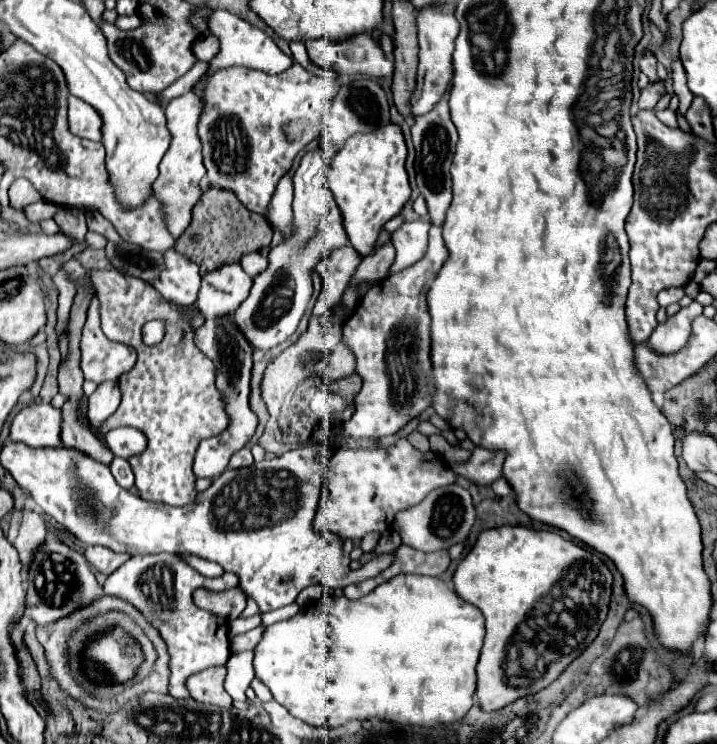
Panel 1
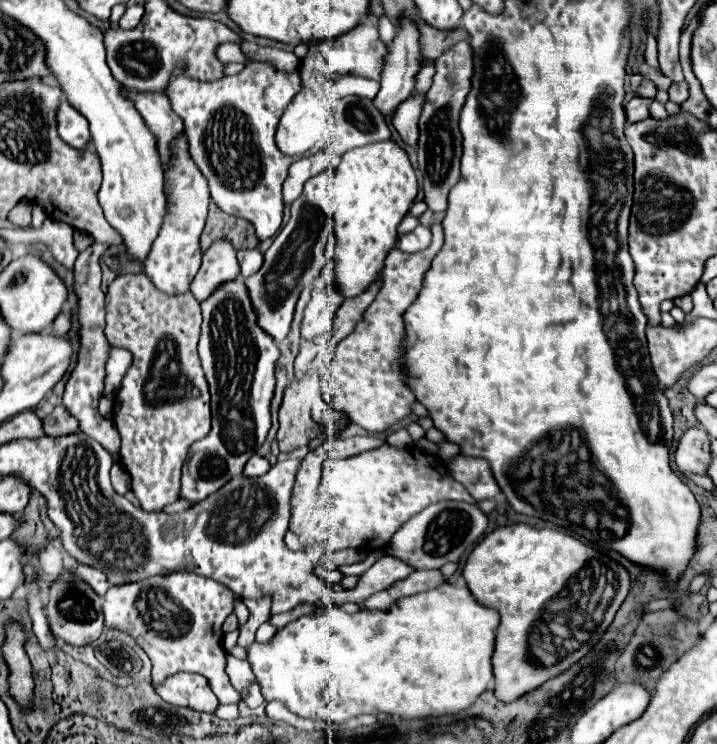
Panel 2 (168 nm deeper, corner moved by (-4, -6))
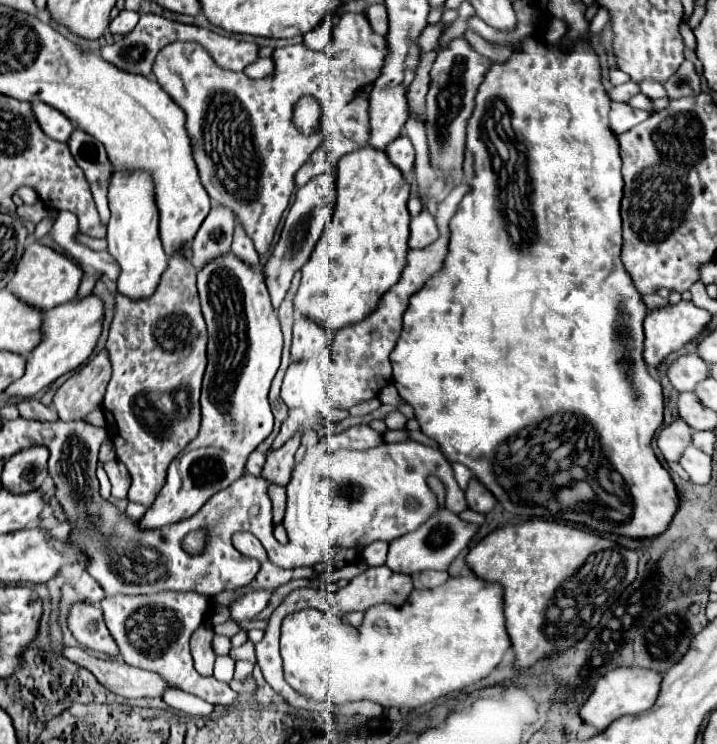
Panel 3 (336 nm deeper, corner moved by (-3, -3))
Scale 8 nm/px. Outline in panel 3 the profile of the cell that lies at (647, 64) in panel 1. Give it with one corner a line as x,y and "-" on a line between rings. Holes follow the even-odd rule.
629,81
625,85
619,85
619,87
613,87
613,89
607,91
609,99
611,101
619,101
619,103
627,103
635,93
639,93
639,85
633,83
633,81

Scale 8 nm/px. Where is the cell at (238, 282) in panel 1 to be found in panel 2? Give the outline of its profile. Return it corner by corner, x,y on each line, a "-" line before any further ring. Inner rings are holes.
218,240
214,242
208,252
202,256
202,266
192,282
192,294
196,296
198,302
206,300
220,288
220,284
226,284
228,280
236,280
240,274
238,260
236,260
236,250
228,240

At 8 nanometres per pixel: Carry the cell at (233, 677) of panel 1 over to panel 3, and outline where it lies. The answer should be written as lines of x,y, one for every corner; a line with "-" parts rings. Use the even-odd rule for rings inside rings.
217,657
215,673
213,673
215,679
229,683
233,679
233,667
235,667
235,661
231,657

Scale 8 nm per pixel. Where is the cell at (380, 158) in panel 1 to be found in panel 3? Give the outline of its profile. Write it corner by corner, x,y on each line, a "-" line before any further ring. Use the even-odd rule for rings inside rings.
361,147
359,151
349,153
337,165
337,205
331,223
325,227
319,243
315,245
307,265
301,269
301,283
293,299
295,315
307,317
309,321
321,325
329,335
335,335
339,329
363,321
373,313
381,297
399,281
405,259
409,251
409,211
407,211
409,183
403,179
403,173
391,165
385,157
385,151
375,151

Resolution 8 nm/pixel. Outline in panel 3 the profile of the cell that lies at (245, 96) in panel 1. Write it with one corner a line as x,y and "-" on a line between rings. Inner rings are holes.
171,43
157,55
153,75
187,115
187,131
191,137
193,157
201,175
201,183
207,189
209,197
221,205
227,205
237,215
247,235
253,239
259,257
263,257
269,251
281,215
289,205
291,193
295,189
295,173
329,133
325,119
335,117
335,113
345,105
331,59
323,51
307,49
303,43
287,45
275,49
275,75
255,81
245,73
221,69
197,43
-
305,95
311,95
321,103
321,127
319,133
313,133
311,137
299,133
293,123
295,103

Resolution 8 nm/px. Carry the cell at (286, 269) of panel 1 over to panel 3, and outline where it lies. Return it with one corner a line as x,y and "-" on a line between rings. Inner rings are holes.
331,173
313,177
307,185
303,185
303,187
297,189
293,207
289,209
289,215
285,219
285,227
281,231
281,239
279,239
277,247
273,249
271,259
263,267
265,283
269,287
271,301
273,301
275,309
279,309
279,303
283,301
283,297
287,293
287,289
291,285
293,273
307,263
311,251
315,249
315,243
319,241
319,237
323,233
323,227
331,221
333,205
335,205
335,177

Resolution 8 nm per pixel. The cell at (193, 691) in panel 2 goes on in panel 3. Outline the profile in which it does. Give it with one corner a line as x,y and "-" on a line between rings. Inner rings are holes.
65,647
63,655
69,661
87,667
105,689
109,689
125,699
161,697
161,693
165,689
169,689
165,685
165,681
161,681
161,677
155,677
155,673
131,667
127,663
97,659
77,647

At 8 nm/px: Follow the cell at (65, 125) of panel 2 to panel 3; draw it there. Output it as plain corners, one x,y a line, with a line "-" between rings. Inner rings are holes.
31,103
31,109
35,113
35,121
39,121
39,127
43,129
43,133
47,133
47,137
55,139
55,141
67,141
69,135
73,133
73,123
59,113
57,109
45,105
45,103

